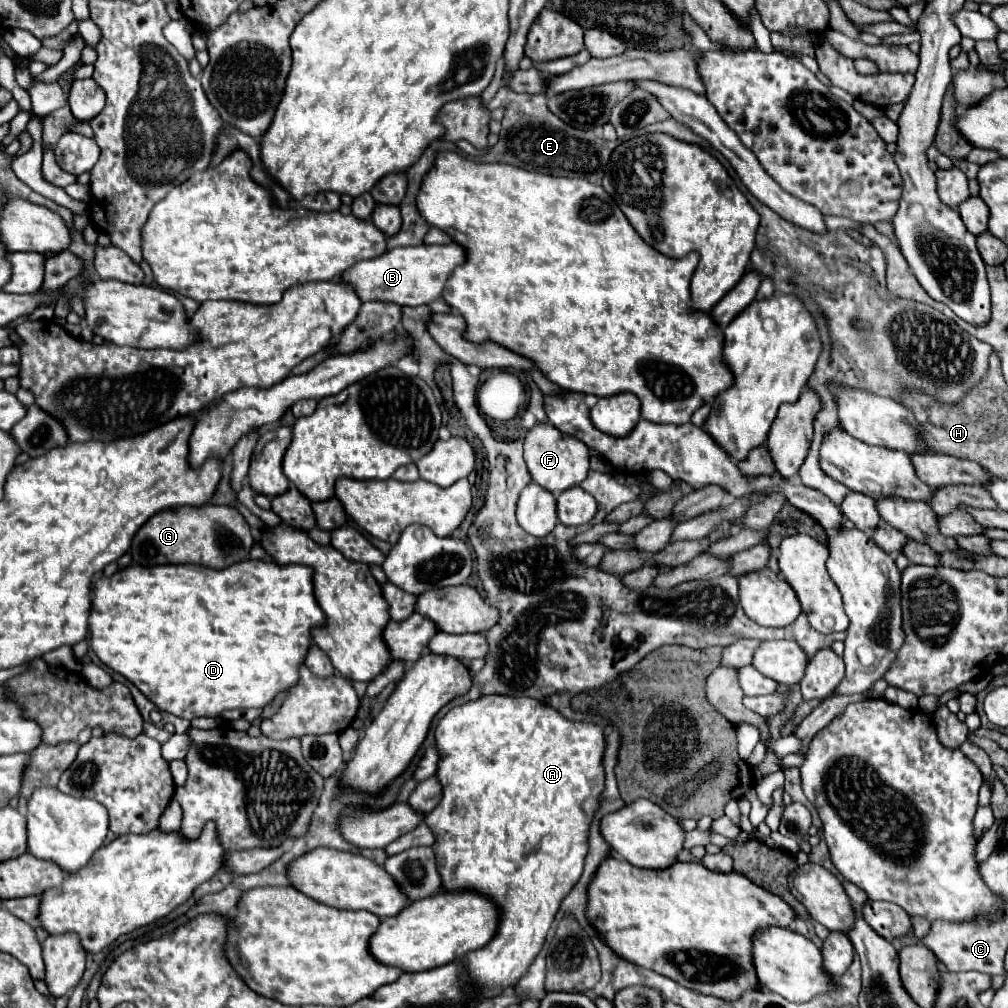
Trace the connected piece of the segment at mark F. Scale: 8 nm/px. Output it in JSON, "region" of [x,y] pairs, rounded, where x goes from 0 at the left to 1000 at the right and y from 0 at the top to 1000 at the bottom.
{"region":[[[533,419],[521,433],[521,458],[529,478],[551,492],[563,484],[574,482],[584,468],[584,444],[570,433],[561,433],[545,419]]]}

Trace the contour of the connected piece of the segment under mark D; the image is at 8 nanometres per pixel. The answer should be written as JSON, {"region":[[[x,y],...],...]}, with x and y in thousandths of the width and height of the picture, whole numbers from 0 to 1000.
{"region":[[[241,556],[221,565],[189,562],[189,560],[162,560],[162,562],[126,562],[124,565],[114,567],[108,573],[98,573],[94,577],[94,593],[88,611],[90,625],[90,643],[98,651],[98,655],[110,665],[122,669],[128,677],[132,677],[158,704],[174,708],[178,712],[195,712],[195,710],[217,710],[223,704],[233,702],[261,702],[265,700],[277,687],[293,681],[297,677],[297,663],[303,657],[303,651],[309,643],[309,625],[320,623],[324,619],[320,605],[316,603],[311,587],[311,563],[307,562],[277,562],[267,556]]]}

